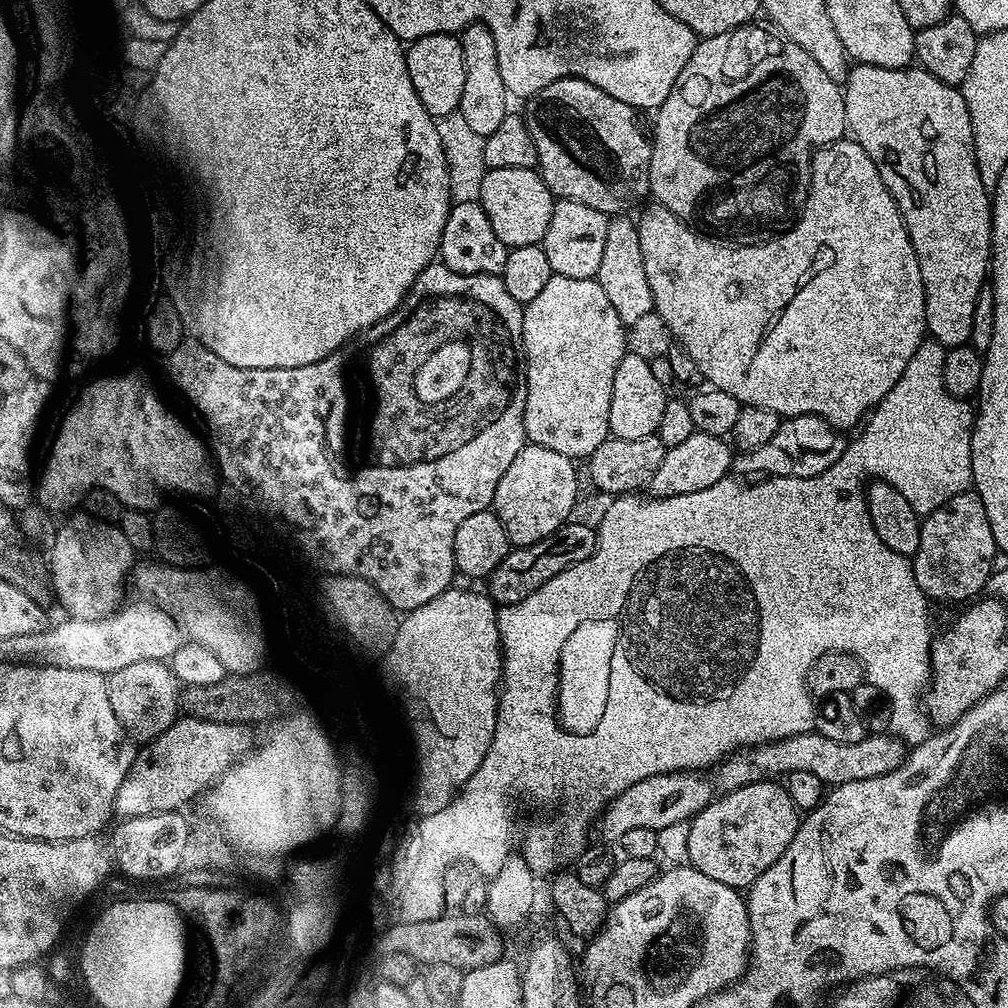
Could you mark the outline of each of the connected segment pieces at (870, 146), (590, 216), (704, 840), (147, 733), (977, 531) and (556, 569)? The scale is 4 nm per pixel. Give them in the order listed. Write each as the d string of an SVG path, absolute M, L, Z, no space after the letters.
M856 64L849 71L842 91L844 93L844 105L846 106L847 131L850 133L851 139L860 144L862 150L866 150L866 154L870 154L870 162L874 162L878 166L878 174L882 174L882 182L886 182L890 194L902 214L904 224L908 227L910 242L914 246L914 254L918 258L918 270L922 270L927 335L943 344L945 349L965 347L971 338L975 306L978 305L979 294L986 287L986 281L989 279L990 261L992 259L992 201L989 189L985 188L982 178L978 174L970 110L966 110L966 98L960 93L957 85L942 82L938 78L934 78L934 74L930 74L925 68L919 66L883 68L882 66L870 66L869 64Z
M557 199L548 235L542 241L543 247L548 250L553 273L566 278L587 280L599 277L602 258L606 254L609 223L607 212L599 212L594 210L594 206L586 206L577 200Z
M759 780L733 792L725 792L707 804L690 821L688 832L688 859L691 867L705 880L713 880L724 890L747 890L760 876L786 854L794 834L800 829L801 813L794 806L787 787L776 780Z
M165 661L134 662L122 670L111 672L107 678L110 706L118 722L122 722L133 740L147 742L158 738L158 734L165 732L178 719L178 701L182 696L182 688Z
M967 490L923 517L920 548L911 557L911 562L914 578L929 601L968 602L987 589L988 579L997 563L996 556L998 549L994 530L990 530L990 518L986 518L986 506L982 506L980 499Z
M569 522L563 528L559 528L553 536L546 540L537 540L529 543L528 548L517 547L511 555L507 557L504 564L496 568L491 573L487 591L493 601L499 602L504 606L521 604L526 597L542 587L552 578L558 578L566 570L578 562L586 562L596 553L598 547L598 532L595 527L588 524L576 524Z

